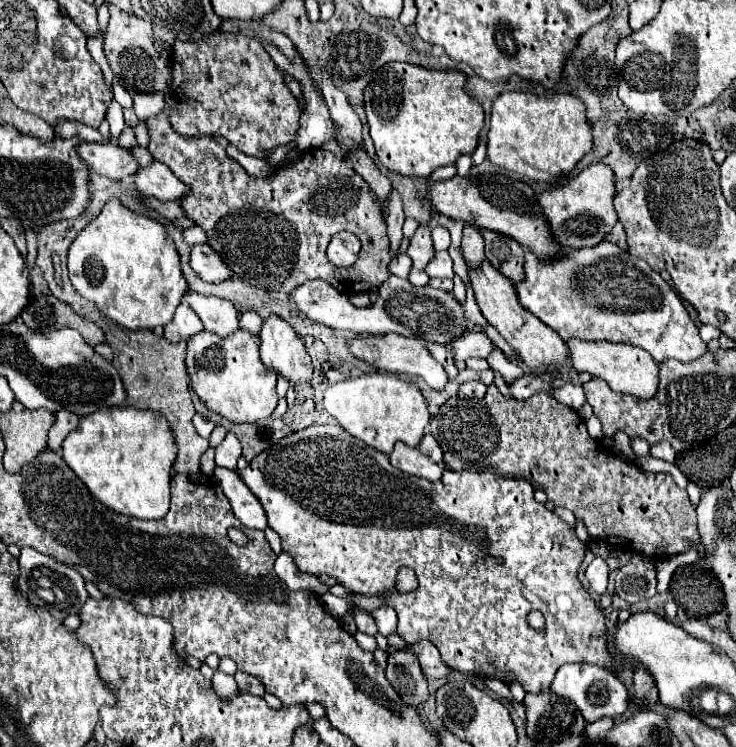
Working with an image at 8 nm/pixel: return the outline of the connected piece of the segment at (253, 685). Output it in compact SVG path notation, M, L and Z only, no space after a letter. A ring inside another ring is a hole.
M237 671L237 673L235 673L235 681L237 681L237 685L239 685L239 691L253 693L253 695L261 695L261 697L265 695L263 683L261 683L257 677L253 677L253 675L247 675L247 673Z

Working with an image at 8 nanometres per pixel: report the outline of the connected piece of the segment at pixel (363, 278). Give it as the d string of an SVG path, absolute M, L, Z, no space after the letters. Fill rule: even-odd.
M165 111L151 117L147 125L151 135L151 155L165 163L183 183L191 187L191 193L181 199L181 207L185 209L187 217L203 227L203 231L209 235L209 245L223 257L235 277L257 279L261 275L275 291L293 291L307 279L323 279L339 291L345 291L345 295L379 289L379 285L389 277L387 265L391 255L383 205L371 197L367 181L363 181L363 177L359 177L353 165L343 161L343 157L337 157L325 149L309 149L291 167L279 167L275 175L257 179L247 175L237 161L229 159L213 135L183 137L175 133ZM337 231L353 231L361 239L361 257L353 267L335 267L325 255L327 243Z

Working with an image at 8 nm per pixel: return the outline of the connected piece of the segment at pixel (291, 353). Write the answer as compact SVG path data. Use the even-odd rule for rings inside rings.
M269 315L259 331L261 359L267 367L287 377L293 385L307 383L313 373L311 357L303 339L279 315Z

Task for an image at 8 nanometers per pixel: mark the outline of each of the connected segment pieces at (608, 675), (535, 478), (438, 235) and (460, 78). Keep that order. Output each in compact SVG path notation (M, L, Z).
M587 663L563 665L555 675L551 691L557 693L559 697L571 699L579 707L579 711L583 713L587 723L593 723L593 721L597 721L597 719L601 719L605 715L619 717L629 707L629 691L627 691L627 687L609 669L587 665Z
M491 385L485 393L483 399L449 399L437 417L431 419L431 433L435 435L435 439L439 441L441 449L443 449L443 455L445 455L445 463L449 465L449 469L453 471L483 471L483 469L489 469L489 471L495 471L497 475L509 475L509 477L521 477L521 479L527 479L533 487L537 489L543 489L547 493L547 499L551 499L555 505L559 507L565 507L569 511L573 511L573 515L577 519L581 519L585 525L587 525L587 531L591 535L591 539L595 541L607 541L611 543L613 549L623 549L627 553L645 553L653 559L659 559L659 557L669 557L669 555L677 555L677 553L683 553L687 551L689 547L697 547L699 549L699 555L701 557L707 557L707 553L703 551L703 545L701 545L701 539L699 539L699 531L697 531L697 515L695 515L695 507L693 503L689 501L689 495L685 489L679 489L677 483L673 481L671 475L667 473L645 473L641 467L637 467L635 463L627 463L623 457L615 455L613 451L605 449L601 443L597 443L595 439L589 437L587 433L587 427L585 427L585 421L567 405L555 401L551 395L545 395L545 393L537 393L533 397L529 397L527 401L515 401L515 399L505 399L495 385Z
M435 227L431 231L431 239L433 239L433 249L435 251L443 251L449 247L449 231L445 227Z
M387 63L365 89L365 111L379 161L407 177L429 177L437 167L455 165L457 157L471 155L483 129L483 107L465 91L467 75L455 69L427 69L411 63Z

